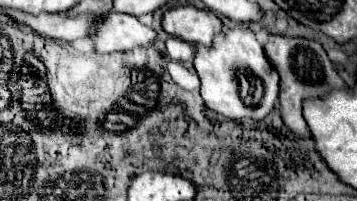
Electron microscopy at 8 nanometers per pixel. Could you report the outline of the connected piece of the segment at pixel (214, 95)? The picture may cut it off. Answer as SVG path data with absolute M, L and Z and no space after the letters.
M225 27L225 31L213 39L211 47L195 45L193 67L201 79L201 97L215 113L229 119L263 119L277 103L279 75L267 61L263 47L251 29Z

